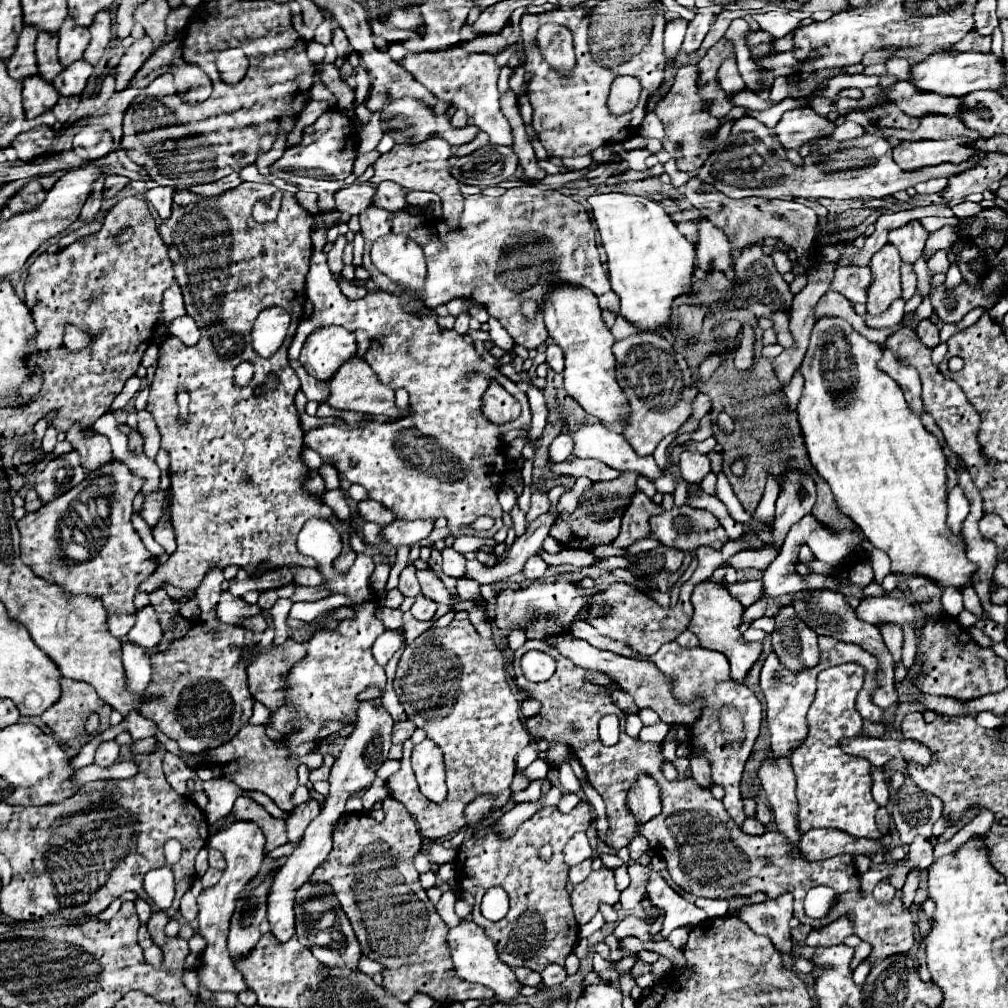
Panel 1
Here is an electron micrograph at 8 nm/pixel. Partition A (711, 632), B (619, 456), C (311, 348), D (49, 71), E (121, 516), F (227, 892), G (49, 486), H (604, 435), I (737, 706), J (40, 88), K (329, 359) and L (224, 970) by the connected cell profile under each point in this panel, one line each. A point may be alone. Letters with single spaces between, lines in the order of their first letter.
A
B H
C K
D
E
F L
G
I
J

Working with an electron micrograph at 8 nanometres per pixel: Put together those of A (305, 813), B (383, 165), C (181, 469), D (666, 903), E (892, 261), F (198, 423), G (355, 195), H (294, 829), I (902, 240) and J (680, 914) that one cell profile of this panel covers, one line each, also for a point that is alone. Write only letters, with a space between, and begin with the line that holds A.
A H
B
C F
D J
E
G
I

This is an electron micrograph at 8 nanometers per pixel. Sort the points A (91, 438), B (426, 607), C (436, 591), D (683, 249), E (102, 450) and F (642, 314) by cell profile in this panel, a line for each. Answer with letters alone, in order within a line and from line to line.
A E
B
C
D F

